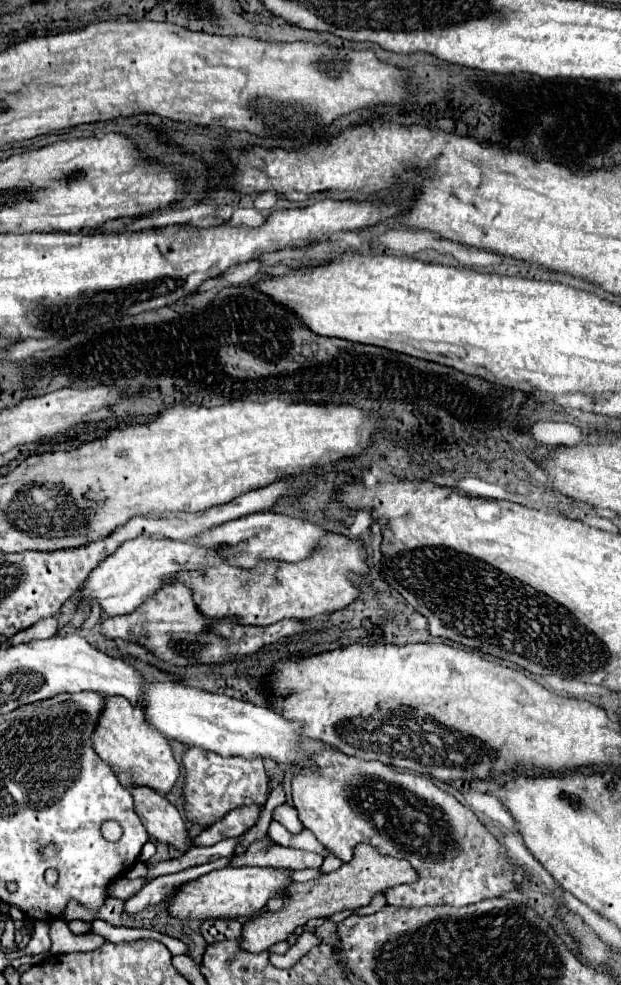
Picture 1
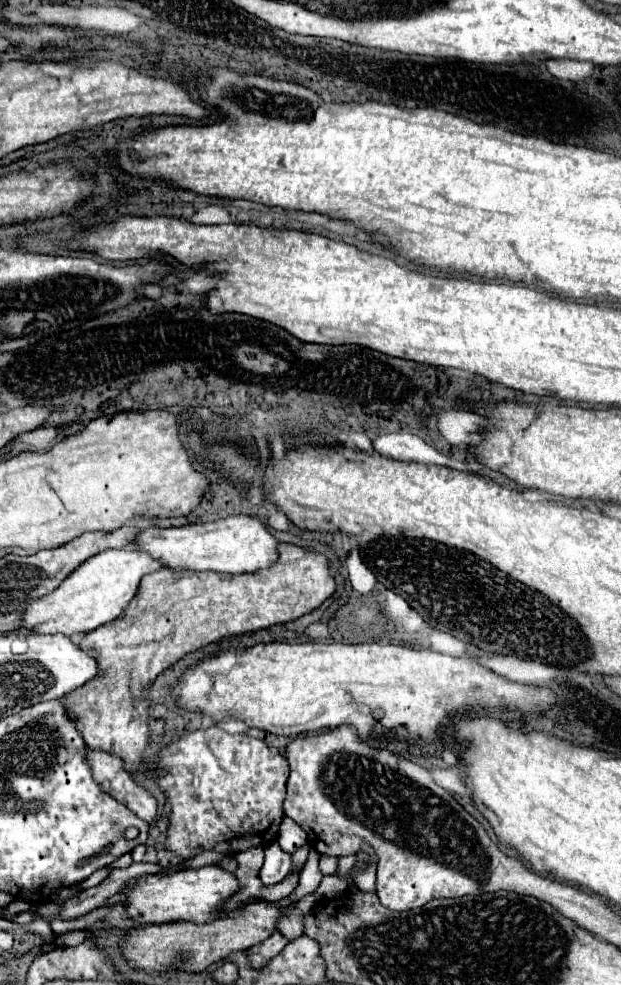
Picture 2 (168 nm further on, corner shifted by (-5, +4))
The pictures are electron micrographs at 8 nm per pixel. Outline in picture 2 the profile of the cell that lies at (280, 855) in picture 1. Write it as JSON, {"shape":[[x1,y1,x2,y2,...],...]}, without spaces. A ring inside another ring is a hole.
{"shape":[[309,850,307,862,305,862,301,874,299,874,299,886,297,886,297,890,293,892,293,894,297,894,299,898,303,898,305,894,311,894,311,892,317,890,317,886,319,886,319,882,321,882,321,876,323,876,321,870,319,870,319,858,321,858,321,856,319,856,317,852]]}

